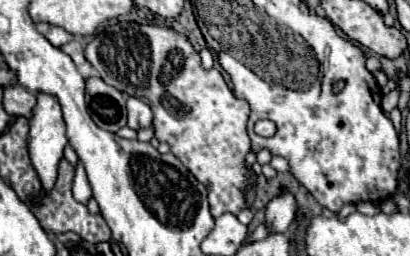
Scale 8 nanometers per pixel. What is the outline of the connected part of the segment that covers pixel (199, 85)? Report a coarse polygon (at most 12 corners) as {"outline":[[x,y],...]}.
{"outline":[[112,22],[100,78],[150,104],[154,130],[246,208],[250,108],[172,28]]}

